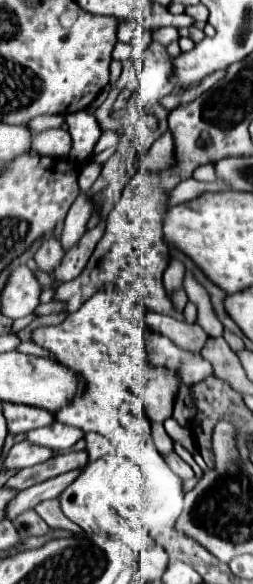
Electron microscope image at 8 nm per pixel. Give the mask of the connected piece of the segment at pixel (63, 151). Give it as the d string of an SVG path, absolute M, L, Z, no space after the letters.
M48 129L34 135L32 151L48 157L68 157L72 149L72 137L64 129Z

